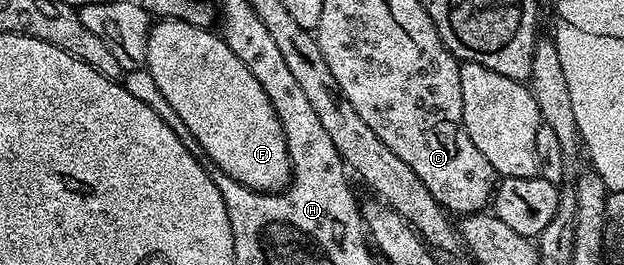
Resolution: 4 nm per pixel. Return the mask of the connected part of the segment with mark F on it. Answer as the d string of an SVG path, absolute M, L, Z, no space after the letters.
M157 20L148 32L147 59L145 66L158 91L166 103L178 111L178 119L198 139L202 151L214 159L226 175L235 182L242 183L247 189L258 193L280 192L291 181L292 164L290 162L287 139L284 128L278 119L276 106L270 103L262 83L249 71L246 63L238 59L235 48L225 43L223 36L212 34L211 28L199 29L184 20Z

